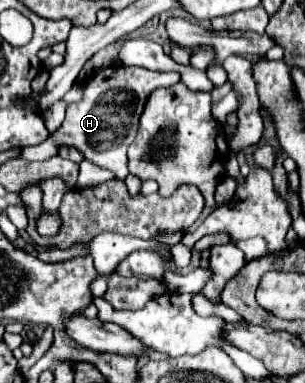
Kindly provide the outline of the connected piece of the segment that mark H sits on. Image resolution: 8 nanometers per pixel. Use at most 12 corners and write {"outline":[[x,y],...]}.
{"outline":[[99,70],[69,104],[55,140],[22,149],[44,161],[57,144],[125,180],[149,92],[179,72]]}

